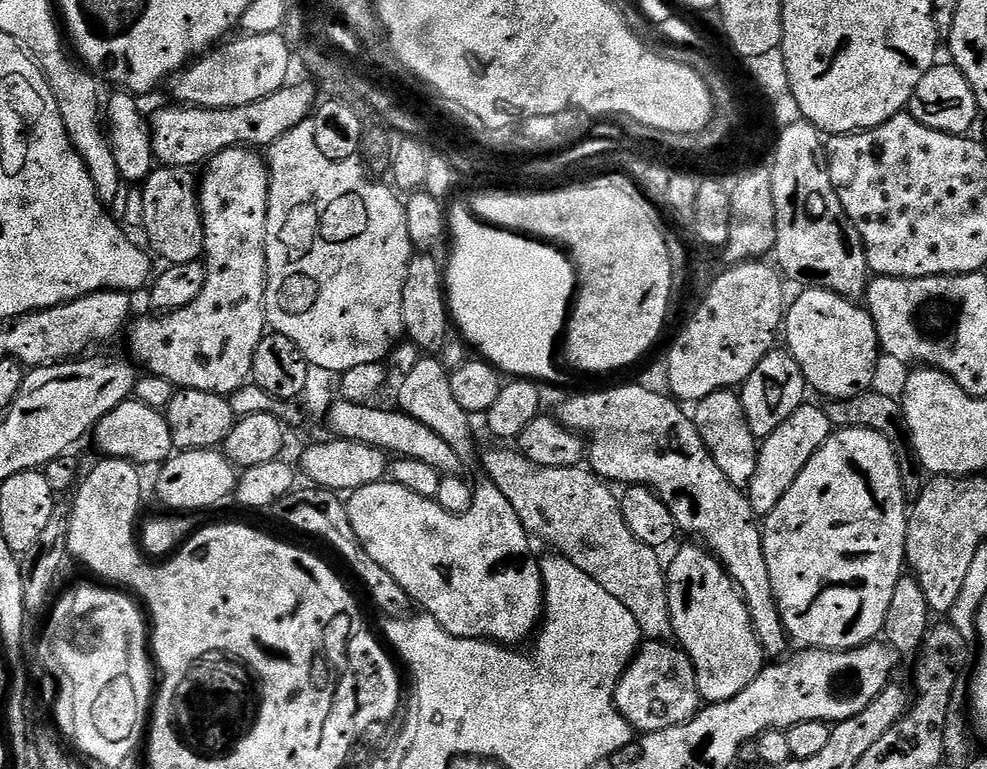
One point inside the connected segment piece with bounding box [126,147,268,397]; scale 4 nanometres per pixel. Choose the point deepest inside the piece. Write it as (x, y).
(209, 345)

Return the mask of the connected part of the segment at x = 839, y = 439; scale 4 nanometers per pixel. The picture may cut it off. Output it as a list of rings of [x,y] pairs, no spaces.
[[[841,428],[833,431],[828,441],[814,454],[814,458],[806,462],[806,470],[798,474],[794,486],[786,490],[786,498],[782,498],[782,502],[778,502],[778,506],[774,506],[771,514],[763,517],[762,520],[766,570],[770,570],[770,586],[774,590],[776,605],[784,623],[784,631],[795,643],[797,640],[805,649],[843,650],[860,648],[863,644],[873,643],[883,633],[886,610],[890,610],[890,597],[893,596],[894,586],[898,586],[906,568],[906,530],[908,529],[909,511],[910,508],[904,495],[902,465],[898,462],[890,441],[869,428]]]

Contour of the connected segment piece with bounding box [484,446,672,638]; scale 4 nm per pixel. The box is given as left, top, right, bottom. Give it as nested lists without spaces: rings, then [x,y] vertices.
[[[496,447],[500,448],[492,448],[484,456],[487,479],[506,494],[506,502],[514,506],[514,514],[518,514],[529,537],[552,543],[559,555],[590,574],[602,590],[614,594],[634,614],[645,637],[671,633],[668,582],[665,565],[660,565],[661,553],[630,534],[630,526],[622,518],[620,496],[612,493],[608,489],[611,487],[587,467],[543,468],[527,460],[515,447]]]

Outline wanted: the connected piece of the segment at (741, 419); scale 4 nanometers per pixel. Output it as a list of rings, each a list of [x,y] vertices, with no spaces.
[[[735,391],[715,392],[695,405],[694,419],[696,429],[706,446],[706,450],[718,462],[718,470],[730,478],[730,482],[738,489],[747,489],[750,478],[754,478],[754,466],[758,451],[758,437],[750,430],[746,422],[744,407]]]

